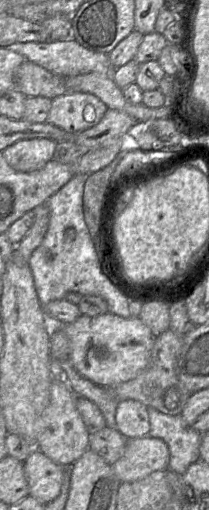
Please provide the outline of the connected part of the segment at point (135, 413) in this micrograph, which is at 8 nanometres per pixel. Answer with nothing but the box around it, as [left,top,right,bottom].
[115,399,150,438]

